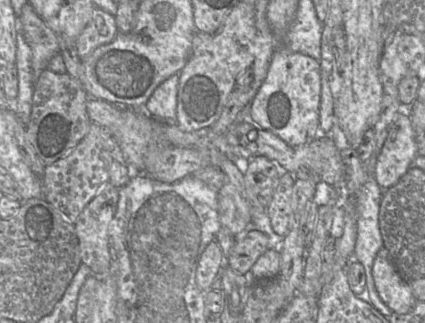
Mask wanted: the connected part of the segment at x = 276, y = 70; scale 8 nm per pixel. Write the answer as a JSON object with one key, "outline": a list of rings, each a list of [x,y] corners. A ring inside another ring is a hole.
{"outline":[[[280,46],[274,51],[267,76],[250,103],[249,118],[264,130],[270,131],[280,137],[290,146],[299,147],[308,144],[319,135],[324,135],[320,133],[321,89],[320,61]]]}

